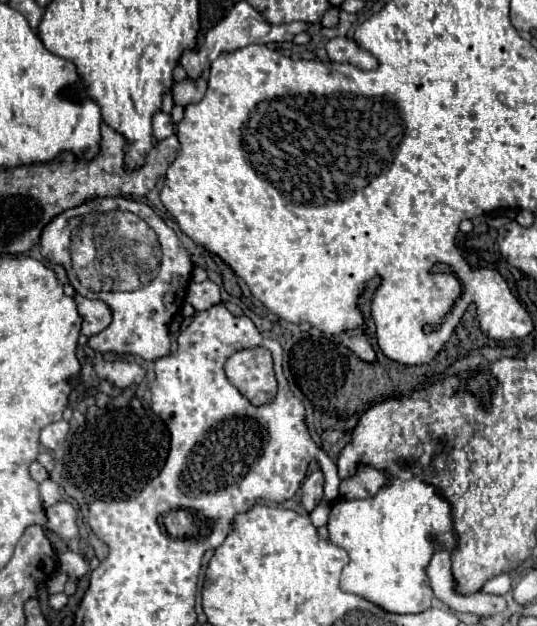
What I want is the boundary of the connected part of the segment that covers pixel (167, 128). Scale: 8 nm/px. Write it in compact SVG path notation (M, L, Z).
M159 110L159 112L153 116L153 134L155 134L155 138L157 138L157 140L163 140L163 138L171 136L173 132L175 132L175 124L171 122L171 116Z

